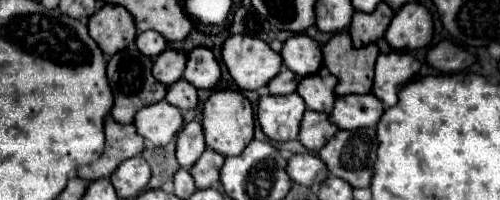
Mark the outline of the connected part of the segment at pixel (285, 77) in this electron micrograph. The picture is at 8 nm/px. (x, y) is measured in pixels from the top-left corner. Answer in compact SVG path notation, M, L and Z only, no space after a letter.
M282 66L278 76L274 76L268 82L268 90L270 90L270 94L292 94L292 92L296 92L296 86L300 80L302 80L302 76L294 76L294 72L290 72L286 66Z

